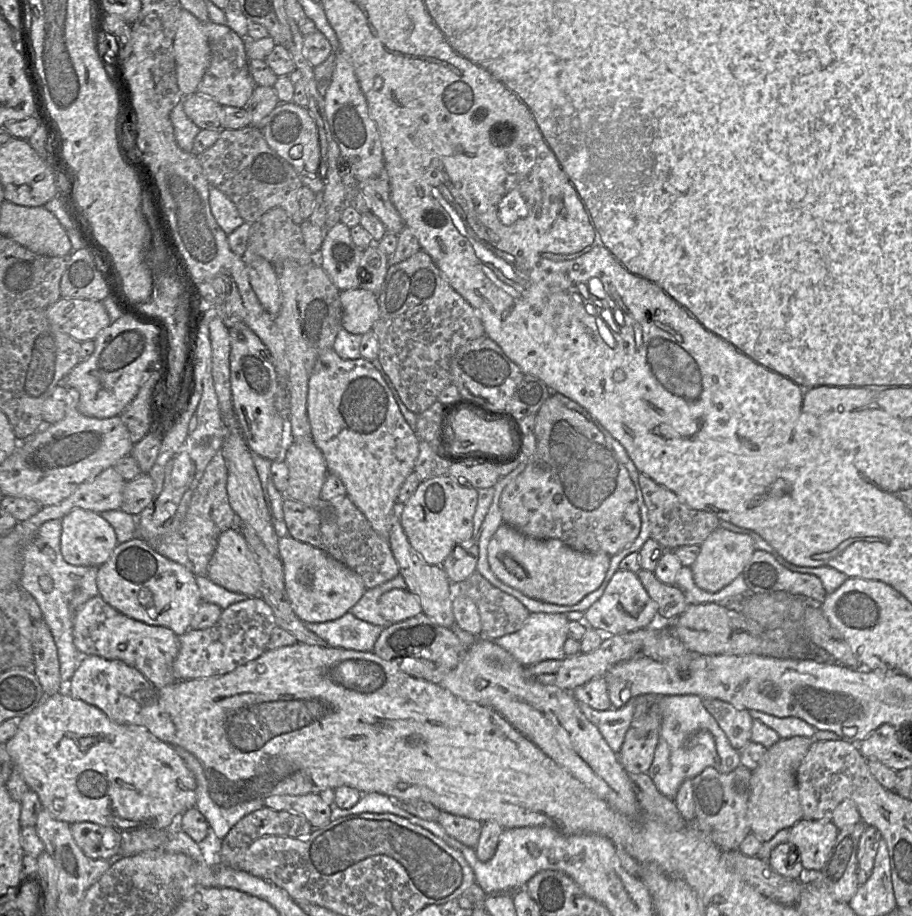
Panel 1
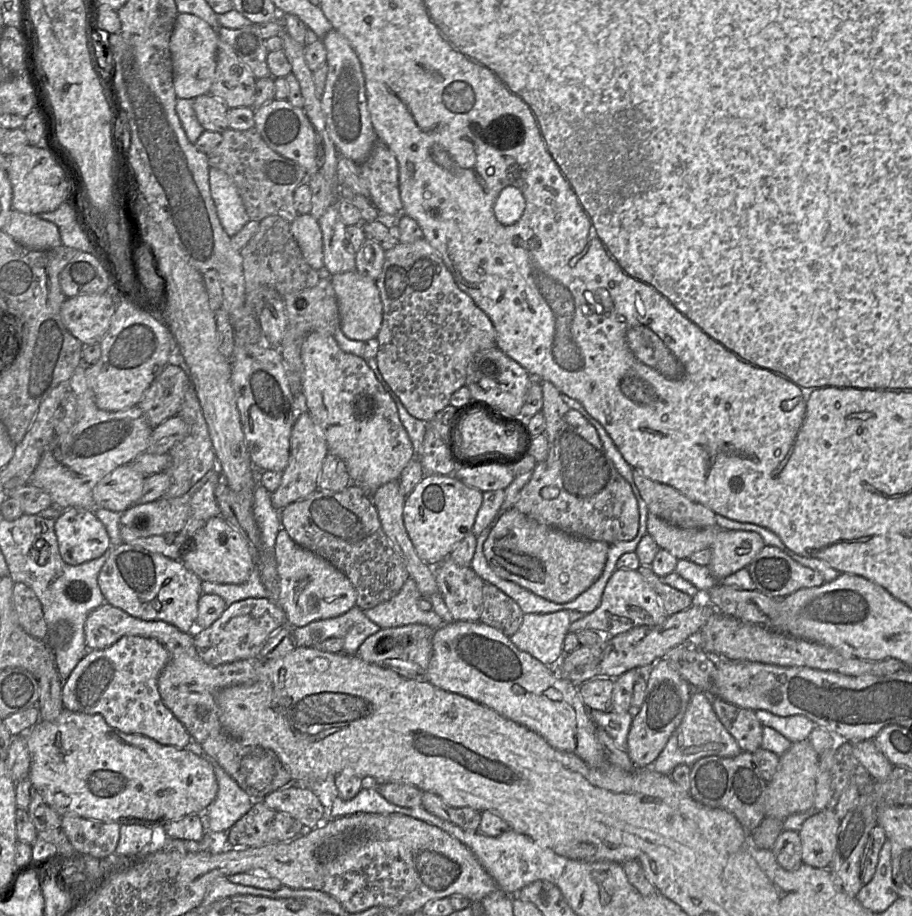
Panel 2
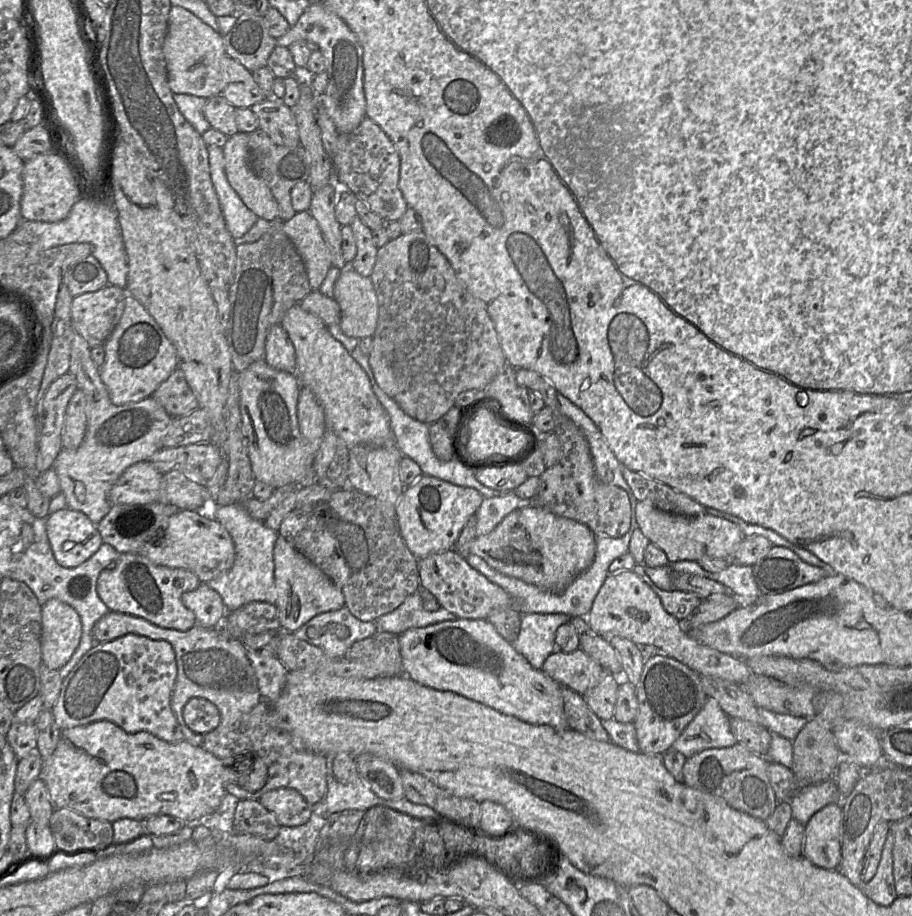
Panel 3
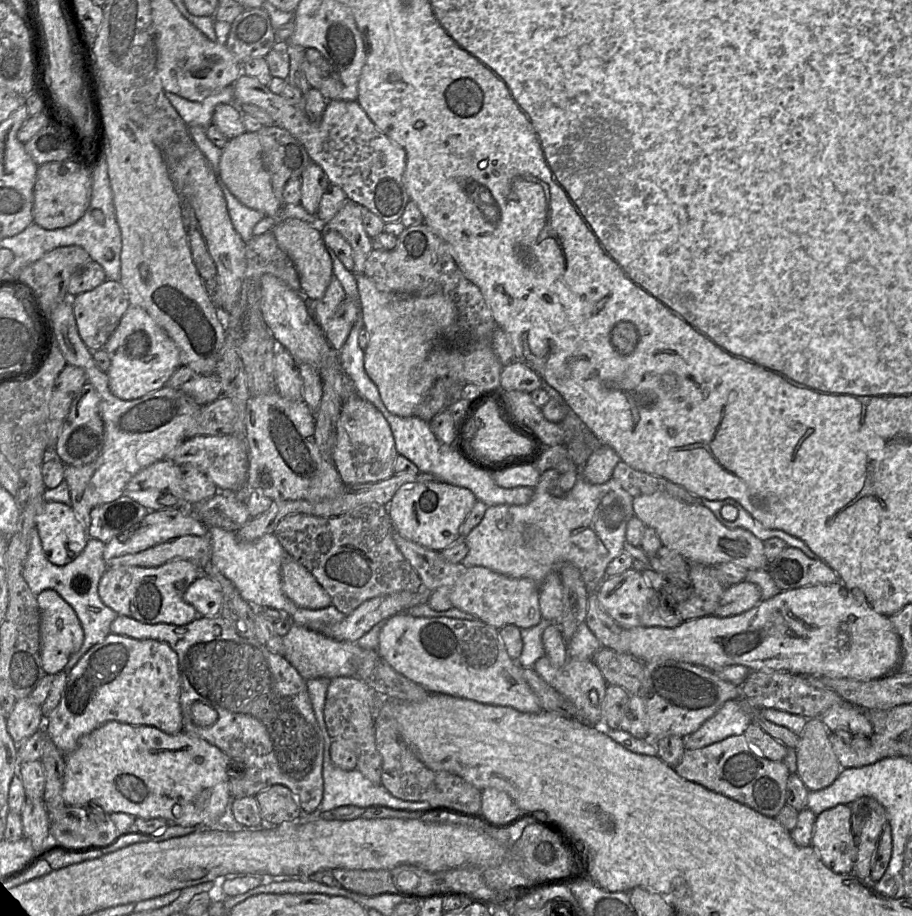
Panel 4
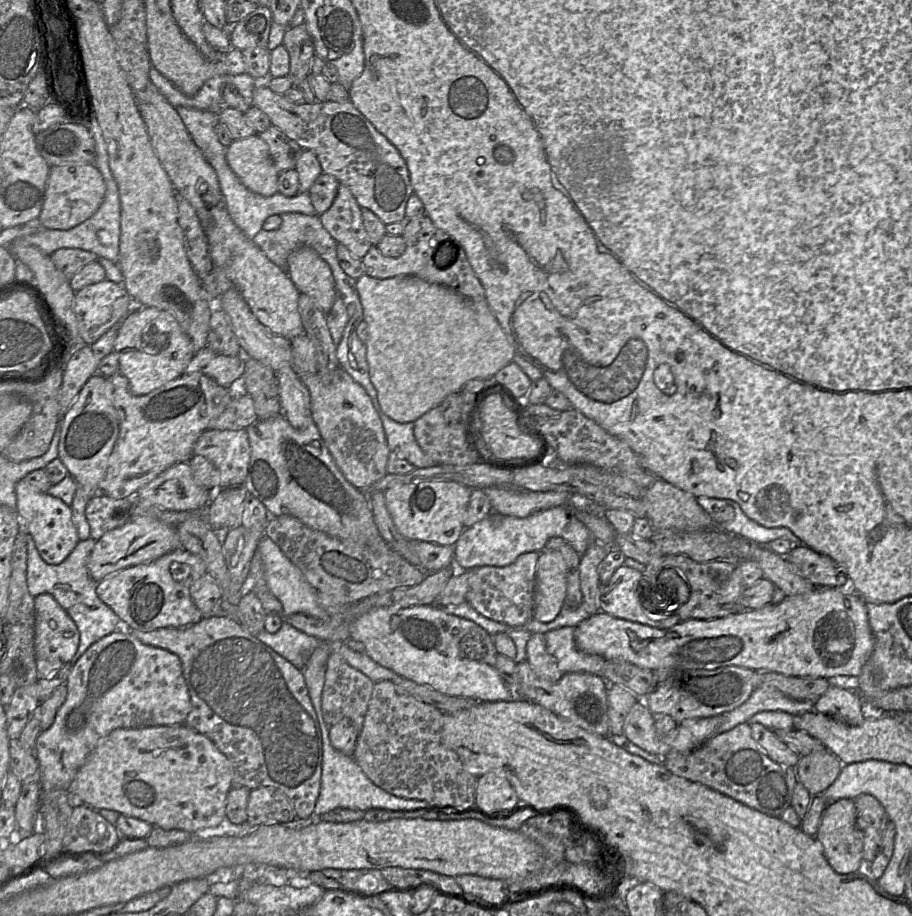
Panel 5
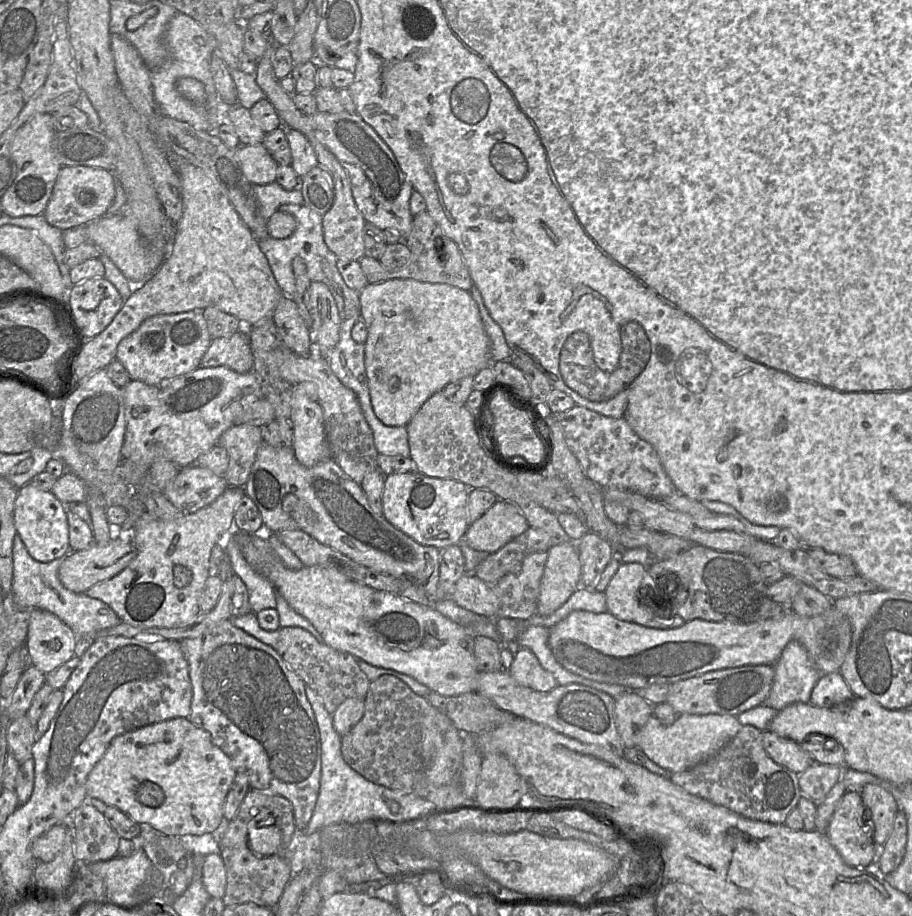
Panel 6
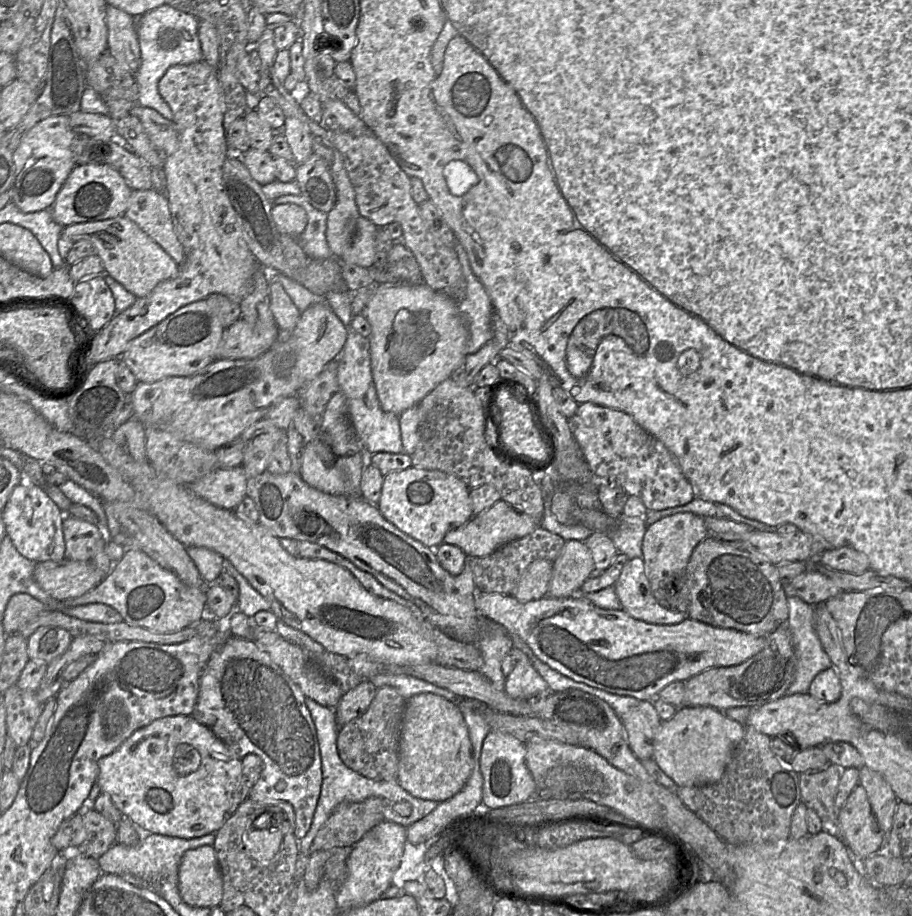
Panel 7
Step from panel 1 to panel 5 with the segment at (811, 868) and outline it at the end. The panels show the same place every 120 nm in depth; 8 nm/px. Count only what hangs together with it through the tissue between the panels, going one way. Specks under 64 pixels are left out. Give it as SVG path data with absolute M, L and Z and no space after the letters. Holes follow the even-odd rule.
M840 799L827 806L821 817L816 839L821 843L824 855L838 874L854 873L866 866L863 860L862 835L856 826L856 809L852 799Z

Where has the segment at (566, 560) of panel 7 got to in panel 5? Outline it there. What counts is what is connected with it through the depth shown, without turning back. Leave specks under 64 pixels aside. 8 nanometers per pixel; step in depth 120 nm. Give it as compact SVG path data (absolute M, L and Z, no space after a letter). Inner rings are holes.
M545 548L537 563L533 618L541 623L553 621L564 605L566 592L564 559L560 552Z

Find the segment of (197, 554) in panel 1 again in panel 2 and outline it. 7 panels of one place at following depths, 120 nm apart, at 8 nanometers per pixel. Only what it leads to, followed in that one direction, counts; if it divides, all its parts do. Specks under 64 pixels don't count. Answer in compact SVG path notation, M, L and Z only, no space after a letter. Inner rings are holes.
M215 468L180 497L161 498L147 504L134 504L120 516L122 543L140 546L149 552L180 560L191 545L196 532L209 519L220 515L215 490L221 481L222 476Z

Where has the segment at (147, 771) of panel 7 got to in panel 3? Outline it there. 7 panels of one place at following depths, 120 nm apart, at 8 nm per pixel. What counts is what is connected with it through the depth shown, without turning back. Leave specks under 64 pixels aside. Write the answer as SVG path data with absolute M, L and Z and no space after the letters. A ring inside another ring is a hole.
M99 720L61 730L55 751L43 761L41 778L56 809L71 809L111 823L121 818L145 822L160 815L171 815L186 822L218 809L227 793L223 780L225 767L215 755L187 740L169 743L147 731L128 733L109 720Z

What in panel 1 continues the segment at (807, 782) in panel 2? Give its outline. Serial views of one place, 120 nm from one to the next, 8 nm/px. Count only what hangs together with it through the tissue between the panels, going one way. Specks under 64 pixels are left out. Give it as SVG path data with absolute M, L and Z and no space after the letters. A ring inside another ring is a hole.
M814 737L781 738L767 749L758 767L752 771L748 820L751 833L762 843L771 840L780 830L792 828L803 819L796 774L809 748L815 741Z

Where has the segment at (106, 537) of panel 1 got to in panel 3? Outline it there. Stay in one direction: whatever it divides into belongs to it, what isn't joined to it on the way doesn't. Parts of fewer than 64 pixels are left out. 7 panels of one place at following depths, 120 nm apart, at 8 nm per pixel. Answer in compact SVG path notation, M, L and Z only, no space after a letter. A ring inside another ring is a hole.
M70 508L49 514L46 532L54 558L64 568L78 567L103 544L97 525Z

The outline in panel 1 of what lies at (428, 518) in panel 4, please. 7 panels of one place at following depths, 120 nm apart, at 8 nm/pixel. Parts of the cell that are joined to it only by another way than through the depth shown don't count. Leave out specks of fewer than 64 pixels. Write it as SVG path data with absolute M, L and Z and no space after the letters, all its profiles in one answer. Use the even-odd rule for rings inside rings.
M441 475L421 481L407 503L399 508L399 519L411 546L432 566L442 566L452 550L460 544L469 544L473 539L474 514L478 504L478 490L461 484L450 475Z

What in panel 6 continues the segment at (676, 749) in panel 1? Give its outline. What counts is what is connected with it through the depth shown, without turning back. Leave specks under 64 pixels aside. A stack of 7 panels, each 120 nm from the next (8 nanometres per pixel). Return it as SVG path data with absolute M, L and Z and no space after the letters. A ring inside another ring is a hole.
M797 640L785 646L774 670L773 684L763 705L776 711L796 702L810 702L812 690L822 675Z

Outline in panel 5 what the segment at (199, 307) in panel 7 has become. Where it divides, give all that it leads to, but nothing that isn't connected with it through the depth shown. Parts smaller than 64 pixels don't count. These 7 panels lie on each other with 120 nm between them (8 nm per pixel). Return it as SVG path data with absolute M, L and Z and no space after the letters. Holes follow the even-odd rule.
M151 307L132 311L122 320L113 351L118 356L119 372L128 379L135 396L146 395L182 375L196 353L176 319L166 311Z

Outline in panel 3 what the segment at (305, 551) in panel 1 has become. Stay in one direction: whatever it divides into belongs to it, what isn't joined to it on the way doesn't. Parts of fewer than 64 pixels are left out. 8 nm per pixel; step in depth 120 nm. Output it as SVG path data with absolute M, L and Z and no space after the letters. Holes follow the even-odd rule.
M282 536L274 546L274 581L277 591L276 607L281 629L294 632L318 614L339 610L345 606L341 590L315 564L299 553Z

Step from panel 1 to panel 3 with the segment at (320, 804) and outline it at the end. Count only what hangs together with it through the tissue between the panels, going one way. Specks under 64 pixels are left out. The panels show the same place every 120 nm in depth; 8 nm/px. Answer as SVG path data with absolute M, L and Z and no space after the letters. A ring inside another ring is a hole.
M289 787L267 791L258 801L275 815L281 826L286 827L305 824L313 809L299 791Z

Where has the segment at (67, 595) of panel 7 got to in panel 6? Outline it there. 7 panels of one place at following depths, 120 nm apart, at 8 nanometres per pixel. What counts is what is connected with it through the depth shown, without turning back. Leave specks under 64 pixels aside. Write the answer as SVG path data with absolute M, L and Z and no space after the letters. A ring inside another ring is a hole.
M115 537L105 546L92 544L85 550L68 553L59 568L58 577L67 590L82 594L91 587L119 574L133 560L135 553L132 541L126 537Z

